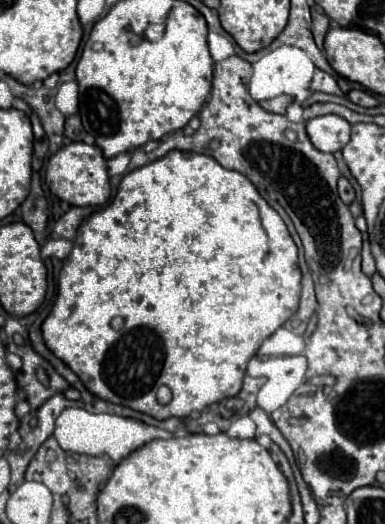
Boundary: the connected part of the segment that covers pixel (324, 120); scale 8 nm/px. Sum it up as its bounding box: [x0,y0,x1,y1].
[307,114,351,152]

